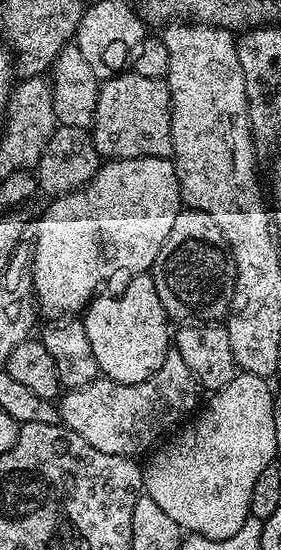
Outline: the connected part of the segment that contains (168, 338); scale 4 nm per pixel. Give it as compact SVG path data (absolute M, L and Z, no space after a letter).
M134 275L129 280L119 297L95 296L81 322L96 354L99 374L107 381L140 383L153 375L172 351L172 322L156 295L153 276Z

